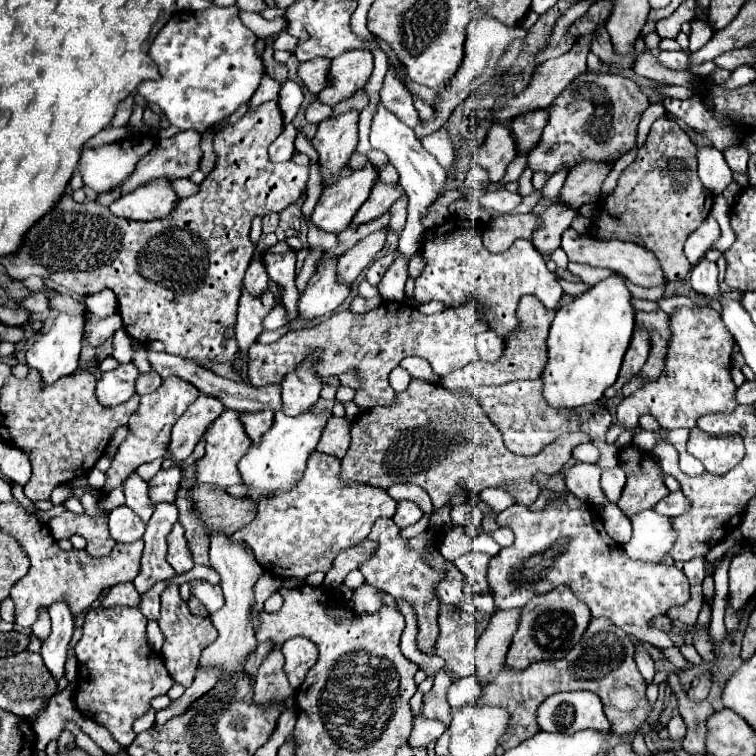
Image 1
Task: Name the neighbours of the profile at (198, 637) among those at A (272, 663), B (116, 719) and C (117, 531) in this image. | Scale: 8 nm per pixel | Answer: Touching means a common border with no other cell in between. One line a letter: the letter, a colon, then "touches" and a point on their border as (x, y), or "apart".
A: apart
B: touches (167, 670)
C: apart

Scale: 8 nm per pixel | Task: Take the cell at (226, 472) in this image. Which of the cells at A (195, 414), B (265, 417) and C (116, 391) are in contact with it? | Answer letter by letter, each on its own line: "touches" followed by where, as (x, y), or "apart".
A: touches (212, 420)
B: touches (243, 427)
C: apart

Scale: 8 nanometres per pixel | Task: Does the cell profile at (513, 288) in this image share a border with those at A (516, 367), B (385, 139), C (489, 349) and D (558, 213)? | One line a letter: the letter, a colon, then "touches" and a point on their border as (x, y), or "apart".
A: touches (516, 310)
B: touches (420, 239)
C: touches (496, 334)
D: touches (538, 251)

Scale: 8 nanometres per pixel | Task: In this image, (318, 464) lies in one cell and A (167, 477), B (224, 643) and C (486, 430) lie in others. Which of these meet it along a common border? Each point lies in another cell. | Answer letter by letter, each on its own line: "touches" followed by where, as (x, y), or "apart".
A: apart
B: touches (252, 552)
C: touches (355, 482)

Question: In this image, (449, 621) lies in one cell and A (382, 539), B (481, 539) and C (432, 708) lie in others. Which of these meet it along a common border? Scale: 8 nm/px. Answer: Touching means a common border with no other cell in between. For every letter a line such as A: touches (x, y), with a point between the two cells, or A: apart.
A: touches (438, 629)
B: apart
C: touches (448, 673)

